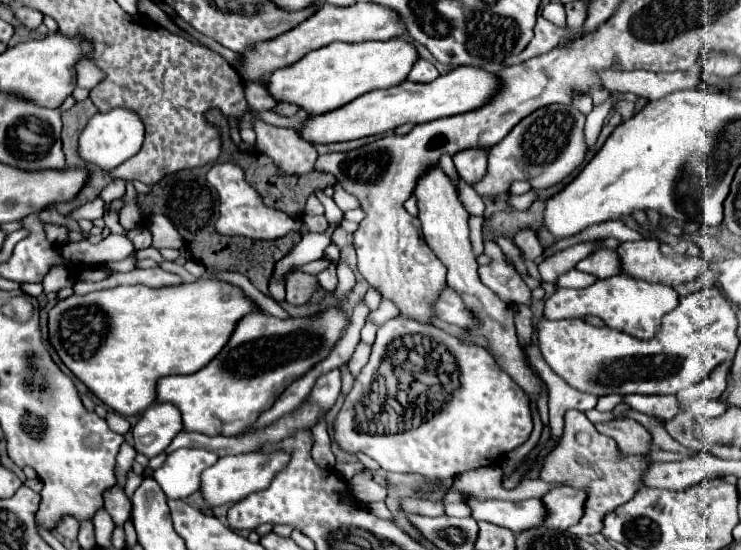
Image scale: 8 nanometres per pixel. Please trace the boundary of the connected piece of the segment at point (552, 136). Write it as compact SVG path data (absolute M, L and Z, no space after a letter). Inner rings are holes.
M552 103L536 109L490 149L488 171L480 181L476 181L476 193L502 195L508 193L510 185L520 179L530 181L534 189L544 189L560 183L584 161L585 121L585 115L571 106L562 109L562 103Z

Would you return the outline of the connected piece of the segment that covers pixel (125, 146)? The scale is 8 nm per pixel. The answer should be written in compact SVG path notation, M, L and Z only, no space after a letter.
M110 109L106 113L96 113L88 125L84 127L82 135L80 135L80 157L90 163L90 165L98 165L100 169L114 169L120 163L124 163L126 159L130 159L132 155L136 155L142 147L144 141L144 123L140 119L140 115L136 115L132 109Z

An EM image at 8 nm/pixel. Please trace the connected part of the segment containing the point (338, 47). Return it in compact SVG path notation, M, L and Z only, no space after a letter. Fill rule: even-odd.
M398 37L388 41L330 43L308 53L298 63L274 71L266 83L266 89L276 101L284 99L300 105L310 115L322 115L354 101L368 91L400 85L402 81L406 81L412 65L418 59L420 55L414 43Z

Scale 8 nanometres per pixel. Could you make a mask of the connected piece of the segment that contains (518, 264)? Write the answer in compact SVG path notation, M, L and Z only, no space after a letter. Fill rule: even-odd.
M495 237L494 242L497 243L500 246L502 252L512 260L516 270L520 274L528 276L528 272L526 270L518 248L505 237Z

